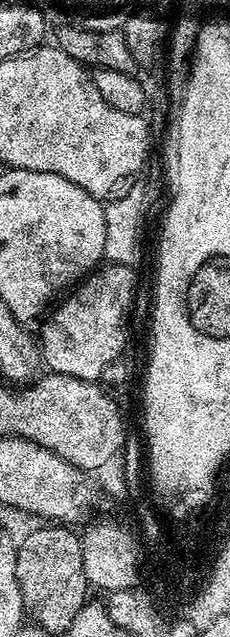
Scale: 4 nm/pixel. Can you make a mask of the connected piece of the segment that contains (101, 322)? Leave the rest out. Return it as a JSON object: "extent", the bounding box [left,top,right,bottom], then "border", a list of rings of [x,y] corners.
{"extent":[38,263,136,382],"border":[[[105,263],[83,277],[59,301],[60,308],[51,309],[52,317],[50,312],[43,321],[44,329],[38,332],[42,360],[51,371],[96,382],[119,361],[116,359],[128,344],[128,315],[136,296],[136,271],[127,264]]]}

